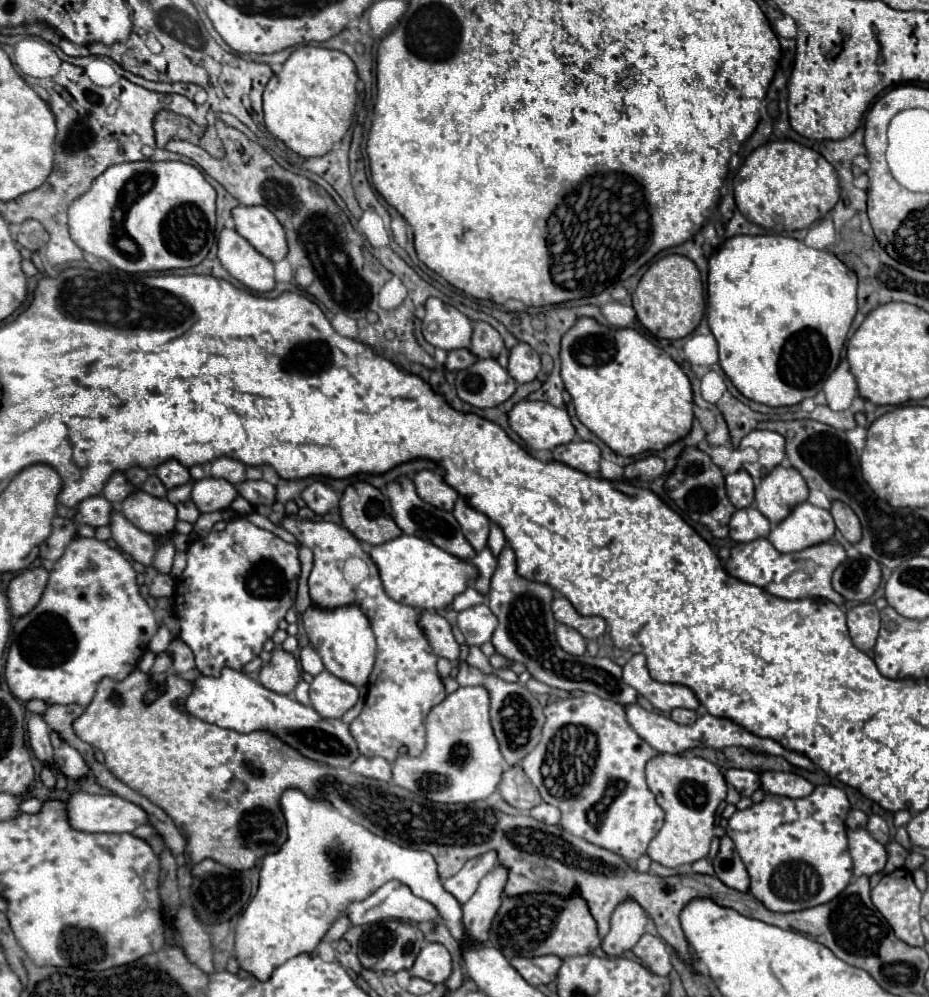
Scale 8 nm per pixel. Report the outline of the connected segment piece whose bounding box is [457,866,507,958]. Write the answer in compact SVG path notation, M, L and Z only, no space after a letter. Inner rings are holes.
M495 866L495 870L489 872L479 882L479 888L473 894L473 898L467 904L463 904L463 928L465 928L467 938L457 948L459 958L467 944L485 944L487 942L491 920L495 918L495 912L499 910L499 904L503 898L505 880L507 880L507 868Z

